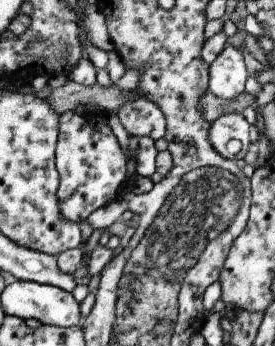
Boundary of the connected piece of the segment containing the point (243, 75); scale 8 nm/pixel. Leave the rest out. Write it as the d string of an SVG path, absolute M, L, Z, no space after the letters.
M231 45L224 48L217 54L217 58L208 64L208 90L215 96L225 100L244 92L244 85L248 83L247 68L243 63L241 52Z

